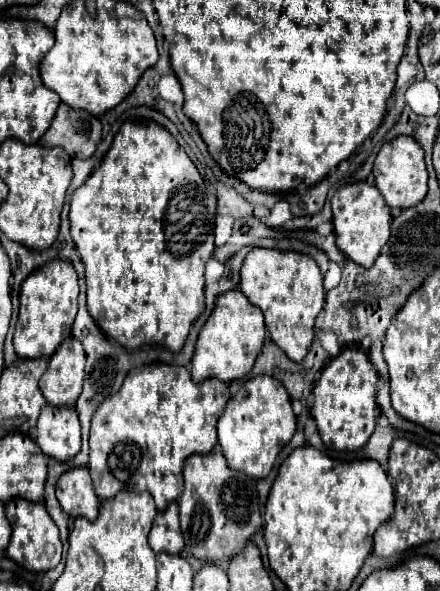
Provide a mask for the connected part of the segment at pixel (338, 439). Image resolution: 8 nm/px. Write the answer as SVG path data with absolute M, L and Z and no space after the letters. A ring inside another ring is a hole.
M342 348L342 352L324 366L320 380L314 386L312 418L316 420L320 438L326 448L344 452L358 450L368 442L380 416L376 404L376 384L378 372L368 356L358 348Z

